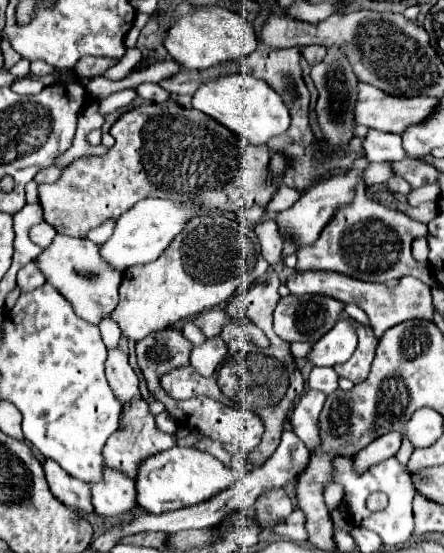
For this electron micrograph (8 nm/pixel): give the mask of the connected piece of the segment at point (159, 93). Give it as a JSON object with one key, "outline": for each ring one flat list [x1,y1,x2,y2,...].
{"outline":[[142,84,142,86,138,86,138,96,146,98,146,100,152,100,156,104,166,102,170,98,170,94,160,84]]}

